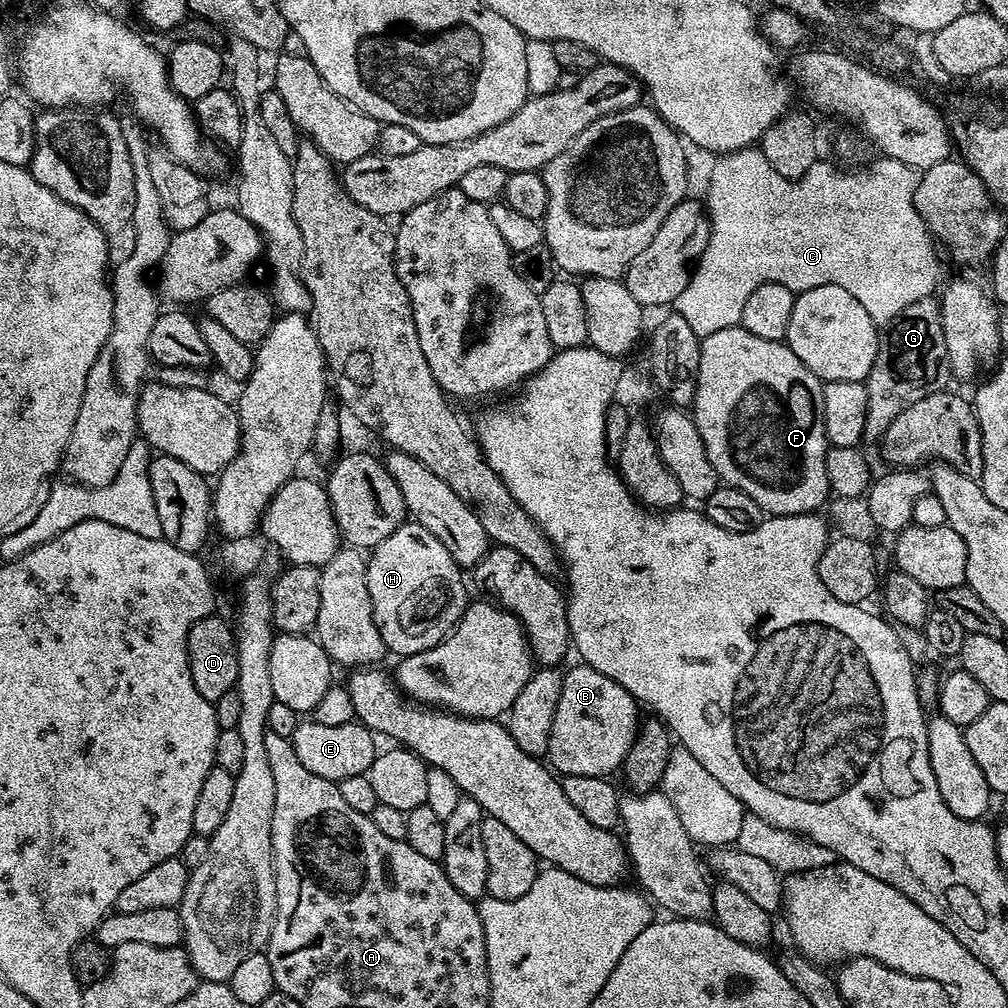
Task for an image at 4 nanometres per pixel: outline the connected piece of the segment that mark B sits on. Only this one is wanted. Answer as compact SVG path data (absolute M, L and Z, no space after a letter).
M589 664L577 665L564 672L562 698L558 698L558 710L554 710L546 760L561 777L570 774L611 777L612 772L623 769L626 754L630 754L630 746L642 723L641 709L638 701L618 686L618 682L606 678L606 674L598 674Z

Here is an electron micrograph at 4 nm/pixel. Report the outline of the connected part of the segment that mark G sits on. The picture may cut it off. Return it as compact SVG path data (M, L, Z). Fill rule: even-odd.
M932 298L910 302L910 306L906 306L906 310L902 310L902 314L898 314L883 329L878 354L874 358L874 366L870 366L870 374L864 384L864 389L868 395L864 440L868 442L870 440L879 441L890 421L898 418L898 414L902 414L902 410L906 410L906 406L914 406L914 402L922 402L922 398L926 398L931 392L941 391L942 384L936 380L949 379L949 376L939 303Z

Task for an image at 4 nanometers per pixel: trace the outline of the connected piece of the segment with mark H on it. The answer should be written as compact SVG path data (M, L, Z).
M406 522L398 530L394 530L394 534L390 534L390 538L382 538L382 542L378 542L378 546L371 549L370 555L367 557L368 569L366 570L366 590L370 590L370 606L374 610L374 622L378 626L378 634L382 634L382 642L385 649L389 653L397 652L397 657L413 656L422 650L430 650L436 644L443 642L445 636L455 628L456 623L460 621L460 616L464 609L470 603L470 595L464 589L464 576L460 565L454 562L454 558L450 558L450 550L446 550L446 546L442 546L442 542L438 542L438 538L434 538L434 534L430 534L430 530L426 530L426 526L415 522Z

